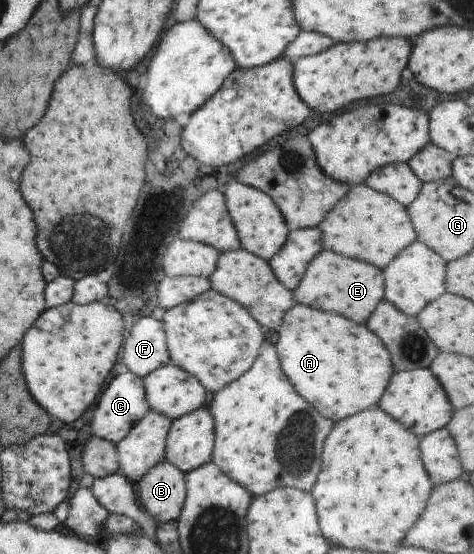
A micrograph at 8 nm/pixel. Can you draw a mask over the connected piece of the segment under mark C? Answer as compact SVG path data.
M130 370L116 375L99 397L91 422L91 433L110 443L121 442L130 429L150 411L150 406L146 403L143 378L134 375Z

